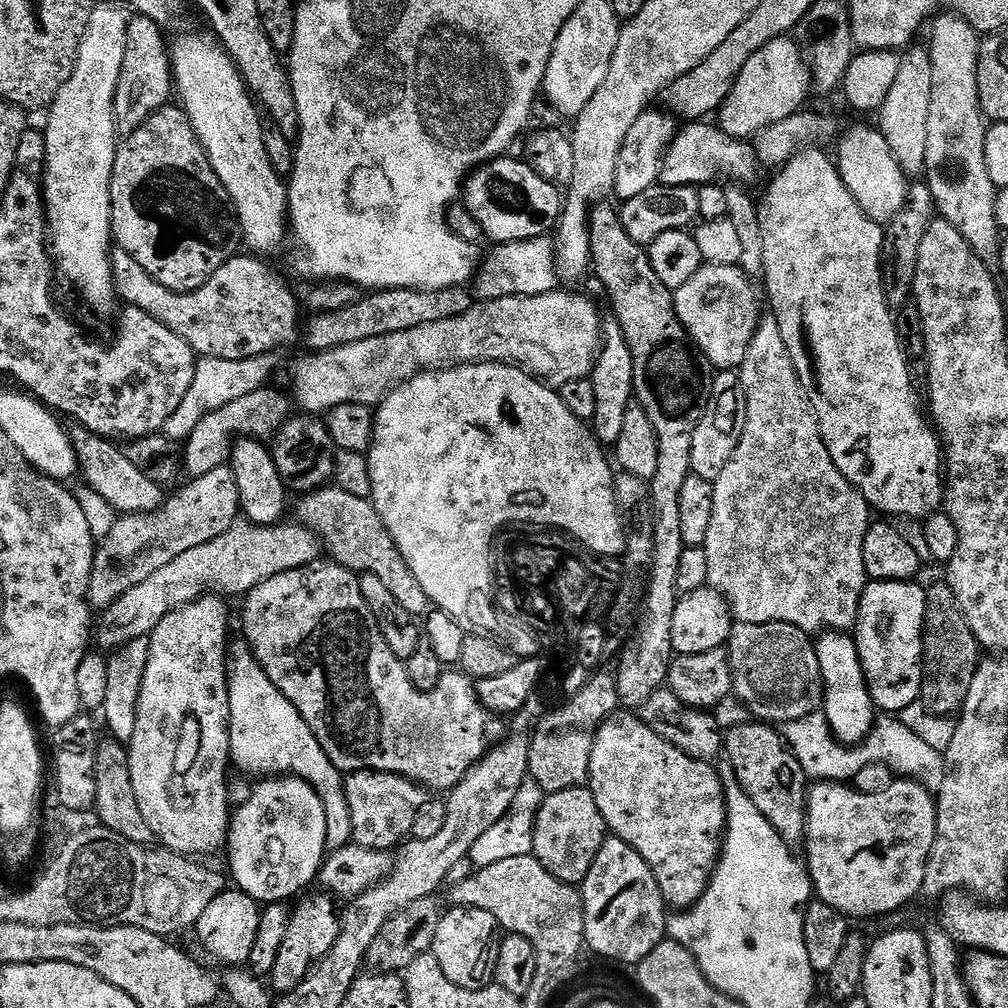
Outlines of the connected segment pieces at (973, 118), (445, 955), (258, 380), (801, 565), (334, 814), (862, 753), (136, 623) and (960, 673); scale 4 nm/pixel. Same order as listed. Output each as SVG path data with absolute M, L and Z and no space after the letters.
M937 15L931 21L932 41L926 44L934 74L930 118L926 118L926 138L922 141L924 164L928 167L926 182L930 186L930 194L934 194L937 213L950 222L962 238L966 238L968 245L985 262L992 262L1000 254L1002 229L996 223L998 189L990 182L985 168L986 117L980 108L978 90L982 36L964 21L963 16L944 15L948 16Z
M471 906L449 907L450 918L442 922L442 926L434 926L437 934L446 936L446 940L430 940L430 946L452 946L450 950L437 954L438 966L442 966L442 974L454 982L454 986L462 986L466 990L482 990L489 987L490 977L494 972L494 945L497 943L498 925L494 914L486 910L478 910Z
M271 355L255 356L249 360L223 360L209 356L197 359L194 382L190 390L186 390L186 398L182 398L178 410L174 410L166 418L163 435L177 441L187 441L188 436L202 422L206 414L234 402L234 398L242 398L242 394L250 394L254 390L265 387L269 383L268 375L272 372Z
M768 314L756 326L756 333L750 342L748 357L739 368L740 381L748 393L746 402L746 426L742 430L742 438L722 474L714 481L714 518L710 518L710 531L706 534L704 553L708 563L707 583L724 595L724 600L732 610L732 615L741 624L765 624L766 622L786 622L801 628L809 634L819 634L825 630L848 630L855 625L856 615L860 609L860 599L864 587L870 583L870 577L862 558L862 542L866 538L866 530L870 523L870 505L864 496L834 466L834 458L830 458L830 450L826 450L826 442L820 433L820 423L816 417L814 406L802 386L796 373L794 362L786 350L786 342L782 342L782 330L776 325L775 316Z
M243 638L233 639L228 646L228 737L231 763L252 776L268 778L283 773L280 771L284 768L284 756L288 756L288 768L292 771L289 773L295 779L308 783L318 798L322 798L322 806L326 810L325 849L333 853L352 844L350 806L344 789L345 773L330 762L314 730L306 726L302 714L298 714L290 698L286 698L286 694L270 682L252 647Z
M822 710L812 712L806 718L798 718L797 720L787 721L783 725L782 735L784 743L788 749L794 754L794 758L798 758L798 762L802 766L804 775L812 782L852 782L855 781L858 770L867 764L886 764L892 769L893 773L900 778L912 778L923 768L939 769L942 764L942 752L938 747L935 748L928 740L923 740L914 729L908 724L903 724L903 719L897 718L892 714L877 715L876 723L872 725L872 733L868 735L859 746L848 747L840 743L833 736L832 731L828 728L828 719Z
M237 522L232 525L226 534L218 534L210 542L202 546L194 546L194 550L186 550L186 554L178 554L170 566L162 566L146 582L138 582L134 590L122 594L118 602L114 602L110 607L103 609L101 618L94 628L94 640L104 648L116 648L119 644L128 644L131 640L143 641L151 637L152 631L170 614L175 608L182 604L190 604L193 600L201 599L209 594L215 594L220 598L229 598L228 596L243 597L251 588L266 582L266 578L274 578L274 574L282 574L286 570L295 568L307 568L315 565L322 556L322 543L319 536L311 528L304 527L303 523L284 524L277 522L274 524L254 524L251 522Z
M946 582L928 584L926 591L926 618L924 619L924 681L919 703L936 716L948 716L961 711L968 696L970 682L978 667L980 643L974 638L958 602L954 590Z

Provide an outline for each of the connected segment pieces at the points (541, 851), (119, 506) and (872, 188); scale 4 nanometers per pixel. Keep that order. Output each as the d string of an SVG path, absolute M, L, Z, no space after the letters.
M591 788L558 790L547 793L538 810L531 855L563 884L580 886L586 874L590 874L590 866L594 866L594 858L602 850L605 839L604 819Z
M79 426L73 427L70 435L72 445L76 451L76 463L79 471L84 472L87 487L92 488L111 508L116 509L120 514L131 514L134 512L158 512L161 504L166 499L166 492L163 492L148 472L138 470L130 458L126 458L124 448L115 448L113 441L106 436L99 436L89 428Z
M876 126L852 128L842 136L839 137L840 156L838 155L842 182L846 182L850 194L854 194L858 206L862 206L868 217L877 220L881 226L887 225L898 214L898 210L902 210L910 183L909 177L904 177L904 172L896 161L897 153Z

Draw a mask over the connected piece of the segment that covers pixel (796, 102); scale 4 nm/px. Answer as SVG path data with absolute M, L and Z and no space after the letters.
M779 36L762 46L762 50L758 50L758 54L742 66L738 82L734 82L726 102L720 108L718 126L738 140L748 140L760 131L770 129L774 122L782 122L782 118L790 118L790 114L801 111L805 107L804 99L812 91L812 76L804 65L795 39Z

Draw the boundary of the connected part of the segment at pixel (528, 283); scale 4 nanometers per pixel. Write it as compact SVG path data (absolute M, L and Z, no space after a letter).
M548 236L497 244L491 250L493 252L489 256L487 253L483 257L474 277L477 301L497 300L511 296L537 296L557 291L556 258L553 252L553 241Z

